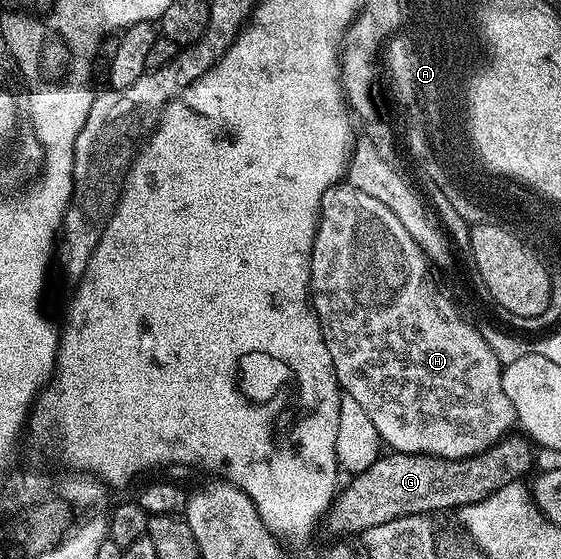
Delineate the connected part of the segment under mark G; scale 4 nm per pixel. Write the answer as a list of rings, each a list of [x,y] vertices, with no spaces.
[[[508,435],[493,447],[461,459],[394,451],[381,455],[368,470],[354,474],[351,482],[336,492],[325,514],[328,531],[336,533],[339,536],[336,538],[347,539],[350,533],[362,535],[369,527],[398,517],[428,515],[438,509],[459,511],[465,505],[481,503],[481,499],[493,495],[493,491],[501,491],[501,487],[514,481],[523,481],[526,473],[533,469],[532,442],[526,436],[515,436]]]

